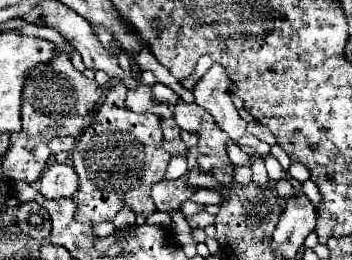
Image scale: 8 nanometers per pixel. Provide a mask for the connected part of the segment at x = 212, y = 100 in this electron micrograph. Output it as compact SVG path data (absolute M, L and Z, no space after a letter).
M211 65L211 69L203 75L203 79L195 85L195 103L205 107L213 117L217 127L229 135L231 141L237 141L245 135L245 121L239 117L231 101L231 83L221 65Z

